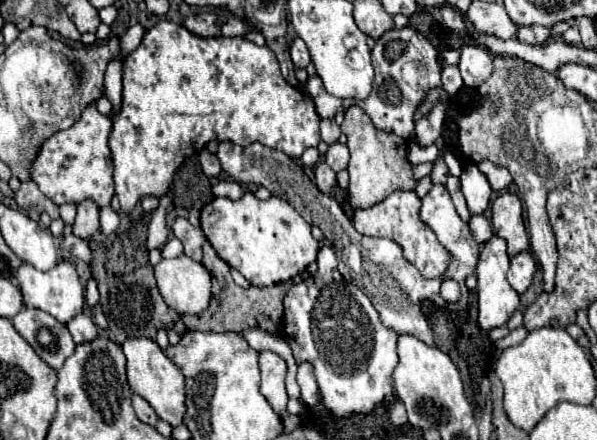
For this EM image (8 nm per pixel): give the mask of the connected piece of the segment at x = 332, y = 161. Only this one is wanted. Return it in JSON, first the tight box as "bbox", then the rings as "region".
{"bbox":[325,141,349,173],"region":[[[339,141],[337,143],[331,143],[329,149],[327,149],[327,153],[325,153],[325,163],[335,173],[347,169],[347,163],[349,163],[349,149],[347,149],[347,145],[341,145]]]}

